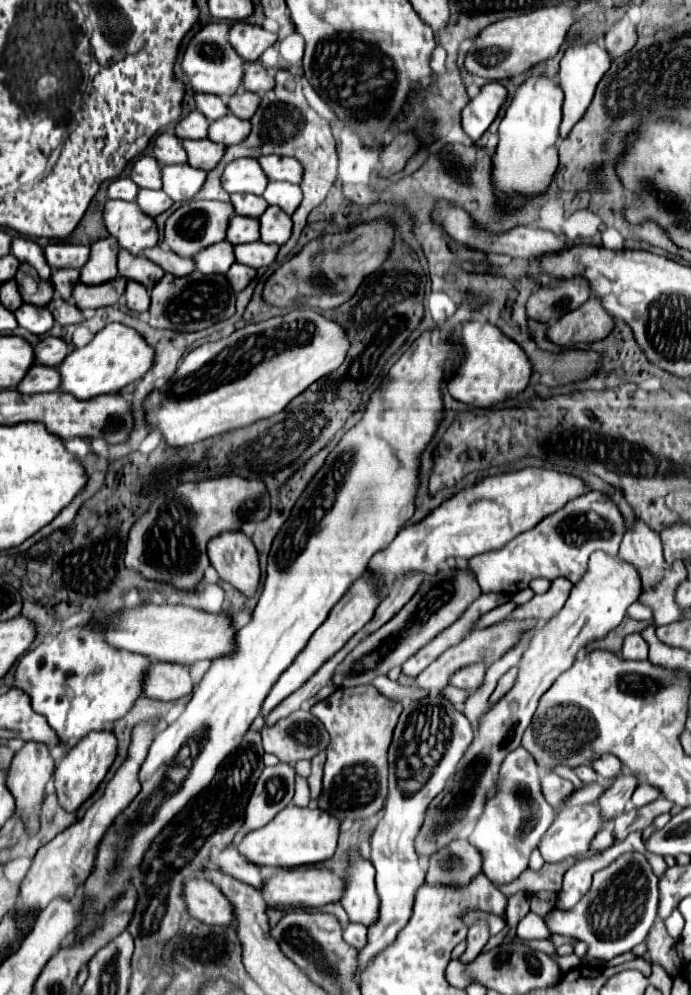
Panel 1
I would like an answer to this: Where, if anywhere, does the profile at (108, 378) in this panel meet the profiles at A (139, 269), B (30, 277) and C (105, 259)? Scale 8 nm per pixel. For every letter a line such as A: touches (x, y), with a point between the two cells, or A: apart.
A: apart
B: apart
C: apart

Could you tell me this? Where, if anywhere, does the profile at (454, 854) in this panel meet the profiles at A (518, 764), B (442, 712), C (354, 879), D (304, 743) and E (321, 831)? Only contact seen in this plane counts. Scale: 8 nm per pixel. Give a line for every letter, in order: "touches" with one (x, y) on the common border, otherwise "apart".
A: touches (477, 850)
B: touches (425, 875)
C: apart
D: apart
E: apart

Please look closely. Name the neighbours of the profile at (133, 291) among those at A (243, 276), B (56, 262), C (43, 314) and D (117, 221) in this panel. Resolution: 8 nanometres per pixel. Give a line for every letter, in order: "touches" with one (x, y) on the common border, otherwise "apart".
A: apart
B: apart
C: apart
D: apart

